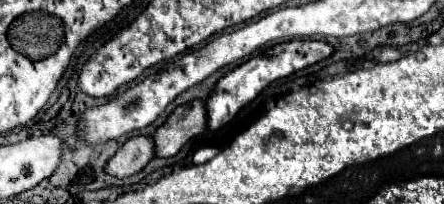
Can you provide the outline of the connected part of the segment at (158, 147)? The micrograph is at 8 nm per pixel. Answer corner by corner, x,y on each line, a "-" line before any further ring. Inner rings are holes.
191,101
177,107
171,117
151,135
155,157
173,157
193,137
207,131
207,115
203,101

